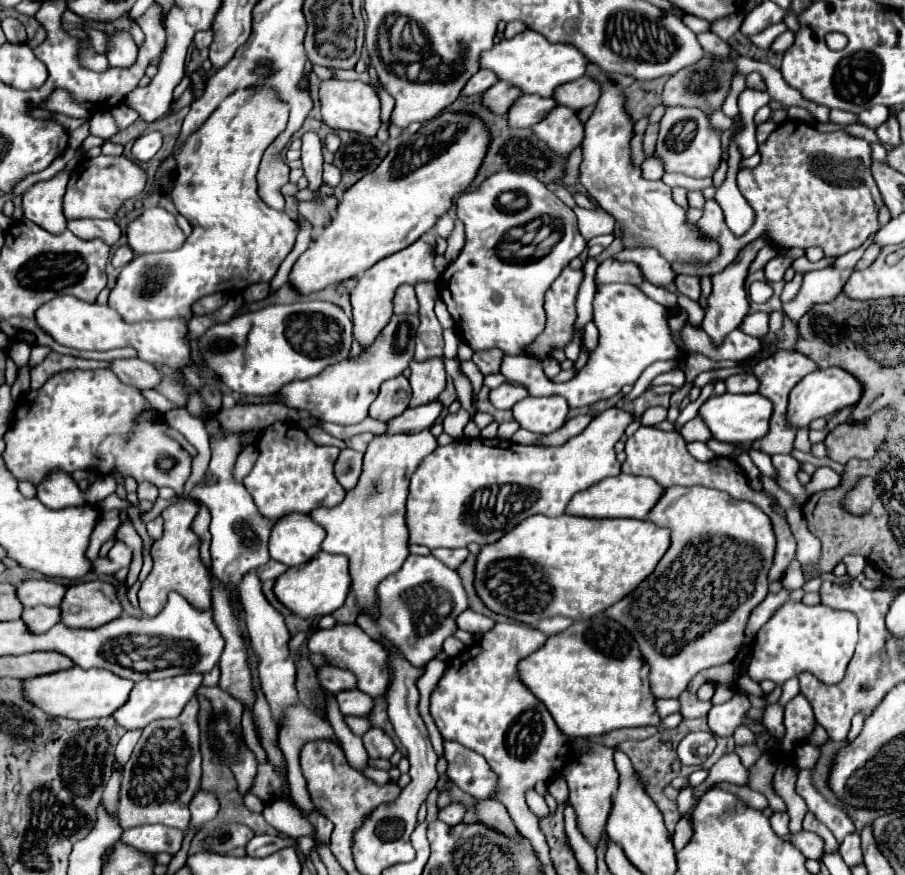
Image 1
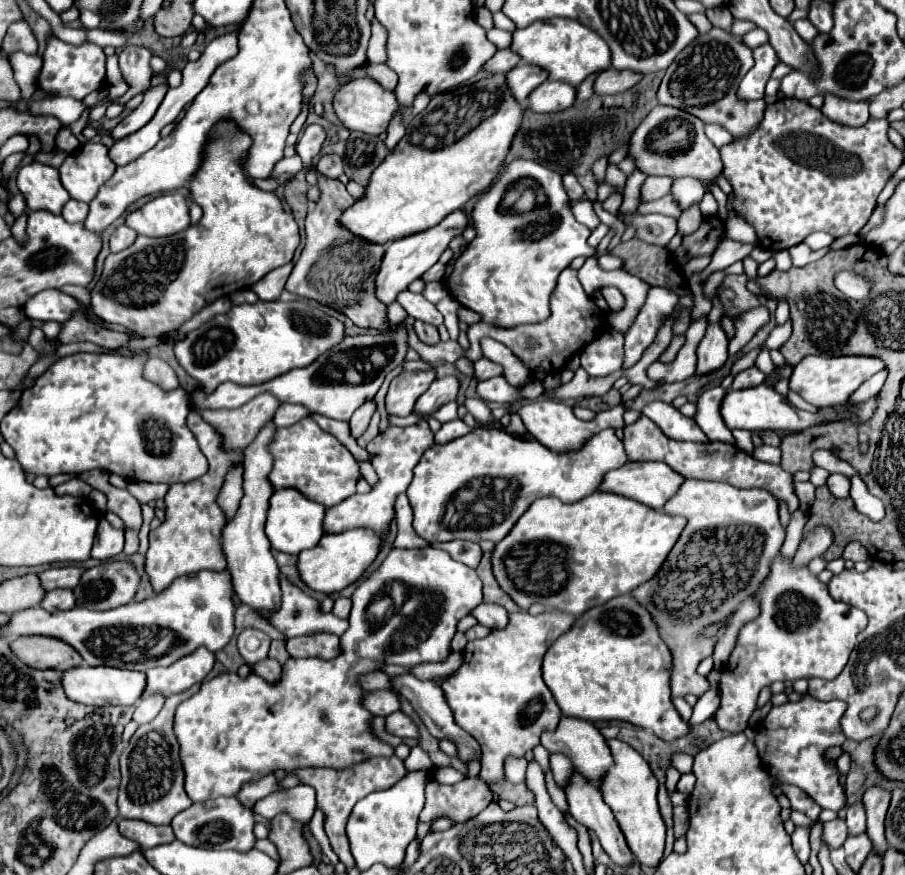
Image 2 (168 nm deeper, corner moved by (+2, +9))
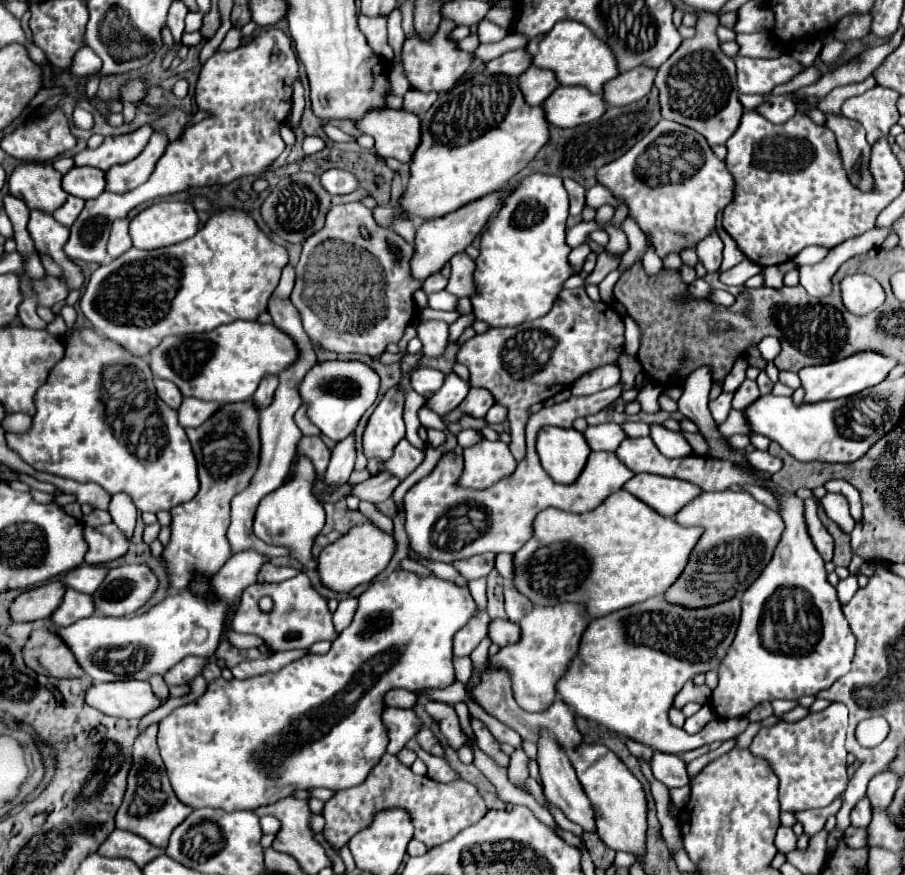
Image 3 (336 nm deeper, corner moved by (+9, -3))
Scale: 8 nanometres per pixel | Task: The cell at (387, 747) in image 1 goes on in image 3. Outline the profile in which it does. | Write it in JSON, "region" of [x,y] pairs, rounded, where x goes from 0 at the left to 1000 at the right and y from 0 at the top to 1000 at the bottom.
{"region":[[[467,832],[459,843],[463,846],[463,850],[465,850],[472,859],[476,859],[476,862],[481,862],[481,864],[492,864],[490,853],[485,850],[485,846],[481,843],[481,839],[478,839],[474,832]]]}

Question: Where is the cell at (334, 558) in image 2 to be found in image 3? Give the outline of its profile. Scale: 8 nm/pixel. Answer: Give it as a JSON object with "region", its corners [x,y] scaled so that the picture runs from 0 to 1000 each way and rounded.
{"region":[[[410,597],[394,599],[372,619],[357,626],[357,631],[352,635],[355,663],[361,672],[366,672],[370,677],[386,677],[397,667],[408,667],[417,656],[421,656],[428,649],[430,640],[436,633],[436,626],[439,626],[439,622],[432,610],[421,608],[421,603],[417,603]]]}

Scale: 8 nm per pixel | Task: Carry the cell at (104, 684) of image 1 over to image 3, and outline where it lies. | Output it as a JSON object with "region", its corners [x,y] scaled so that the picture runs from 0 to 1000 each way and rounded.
{"region":[[[156,777],[105,782],[98,786],[94,800],[98,807],[116,814],[118,818],[134,821],[158,821],[180,805],[178,798],[171,795],[165,779]]]}

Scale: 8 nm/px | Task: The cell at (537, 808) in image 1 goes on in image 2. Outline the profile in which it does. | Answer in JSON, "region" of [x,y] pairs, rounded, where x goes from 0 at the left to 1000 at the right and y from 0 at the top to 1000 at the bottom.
{"region":[[[561,866],[557,873],[559,891],[564,891],[566,896],[579,896],[581,875],[583,875],[583,871],[579,866]]]}

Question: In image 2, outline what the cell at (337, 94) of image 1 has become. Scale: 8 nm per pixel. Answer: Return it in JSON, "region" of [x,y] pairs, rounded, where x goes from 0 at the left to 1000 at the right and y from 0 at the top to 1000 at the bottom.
{"region":[[[391,89],[385,96],[378,96],[369,110],[369,128],[373,133],[373,137],[378,139],[380,146],[385,149],[398,149],[411,155],[418,155],[420,151],[427,149],[431,133],[440,126],[438,119],[438,110],[435,105],[424,103],[418,94],[413,94],[411,89]]]}

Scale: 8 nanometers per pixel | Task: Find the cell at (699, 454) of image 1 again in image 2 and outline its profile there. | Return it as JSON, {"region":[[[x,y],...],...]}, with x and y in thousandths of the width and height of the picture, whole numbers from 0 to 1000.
{"region":[[[718,459],[709,469],[712,475],[723,480],[736,498],[743,498],[745,503],[758,503],[758,505],[782,505],[782,498],[771,489],[771,485],[765,478],[754,475],[743,462],[736,459]]]}

